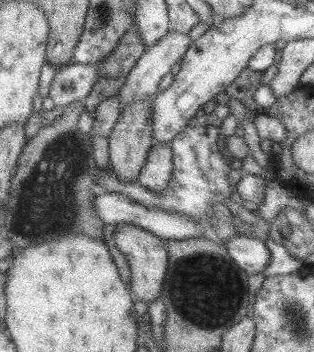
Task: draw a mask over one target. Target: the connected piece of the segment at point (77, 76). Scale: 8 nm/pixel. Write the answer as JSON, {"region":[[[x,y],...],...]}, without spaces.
{"region":[[[102,59],[90,64],[68,62],[58,67],[48,96],[56,108],[62,108],[72,100],[83,100],[88,96],[92,85],[98,80],[98,66]]]}

